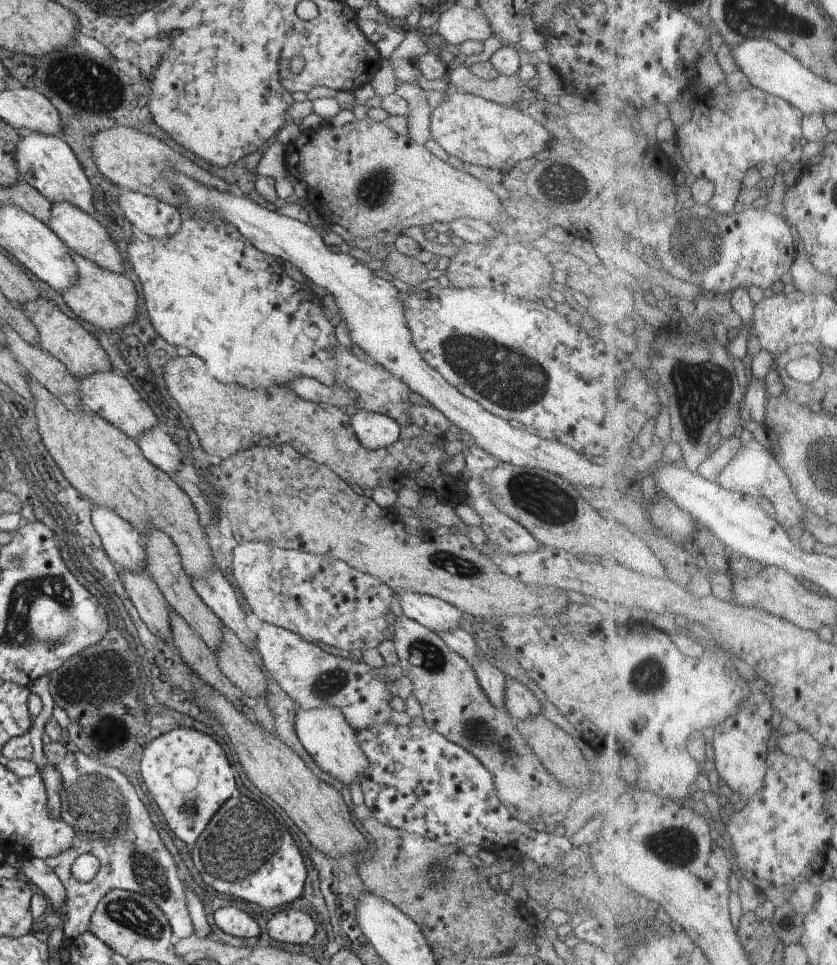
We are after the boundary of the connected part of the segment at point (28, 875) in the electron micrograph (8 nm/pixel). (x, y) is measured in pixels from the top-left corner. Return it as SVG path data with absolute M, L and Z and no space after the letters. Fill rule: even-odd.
M27 857L22 862L21 876L33 885L34 889L42 892L54 908L60 908L65 902L65 888L45 859Z

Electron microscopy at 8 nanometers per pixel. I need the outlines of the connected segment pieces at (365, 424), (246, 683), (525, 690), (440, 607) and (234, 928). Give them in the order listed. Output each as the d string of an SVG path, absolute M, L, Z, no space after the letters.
M360 408L351 416L351 424L356 438L368 450L386 448L400 438L398 422L382 413Z
M226 625L222 632L222 644L215 653L220 670L237 686L241 694L266 698L269 692L267 679L249 649Z
M507 678L504 702L505 709L514 722L530 720L530 718L536 718L543 714L543 709L536 696L526 684L522 684L516 678Z
M404 592L398 598L404 615L435 633L454 630L456 619L464 616L452 604L430 595Z
M226 906L214 912L214 922L223 932L243 938L247 942L256 942L256 936L260 934L258 924L236 906Z

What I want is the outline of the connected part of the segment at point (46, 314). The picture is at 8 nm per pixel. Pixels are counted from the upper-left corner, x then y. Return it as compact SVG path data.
M42 297L36 302L26 302L23 309L26 316L34 323L40 338L40 347L56 357L77 379L84 378L94 372L112 372L113 364L106 356L106 351L98 344L98 339L86 331L80 322L68 317L54 302Z

